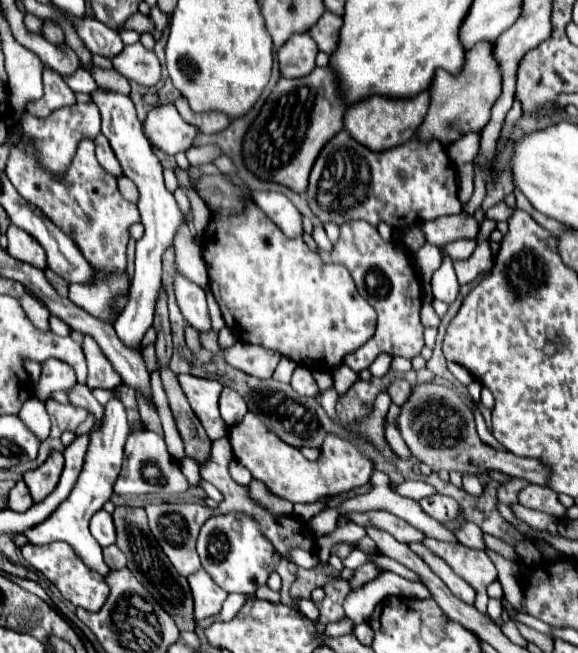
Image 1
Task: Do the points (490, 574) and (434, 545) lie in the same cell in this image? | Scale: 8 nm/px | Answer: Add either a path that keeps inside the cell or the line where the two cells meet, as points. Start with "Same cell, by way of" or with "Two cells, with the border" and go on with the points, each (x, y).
Same cell, by way of (467, 571), (449, 549)

